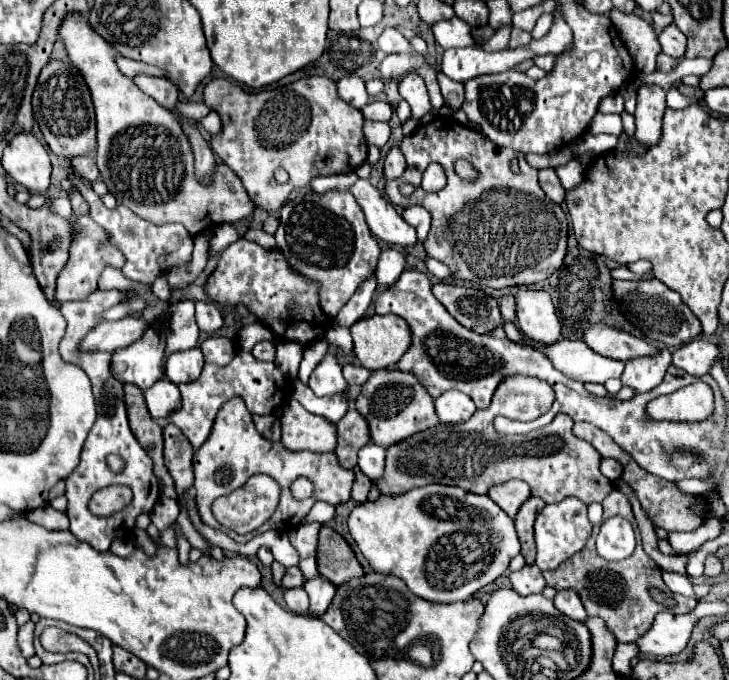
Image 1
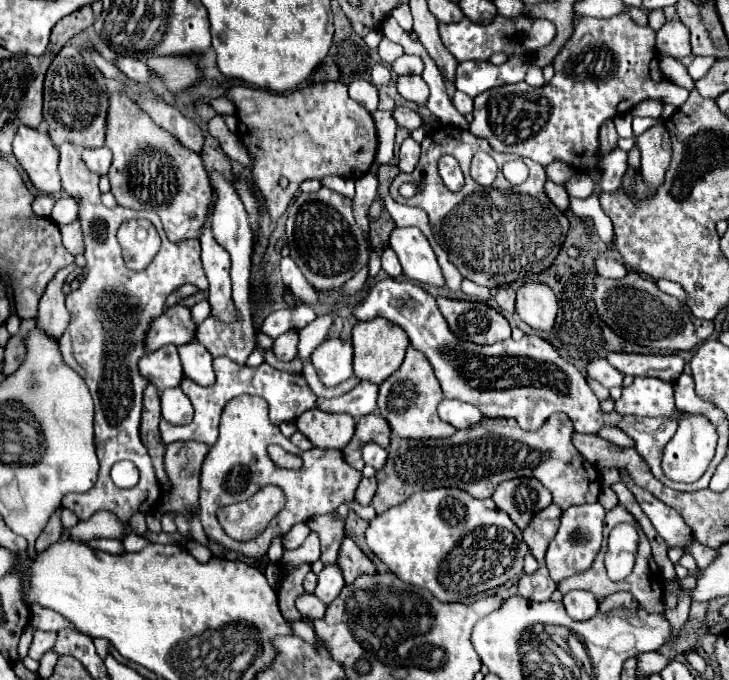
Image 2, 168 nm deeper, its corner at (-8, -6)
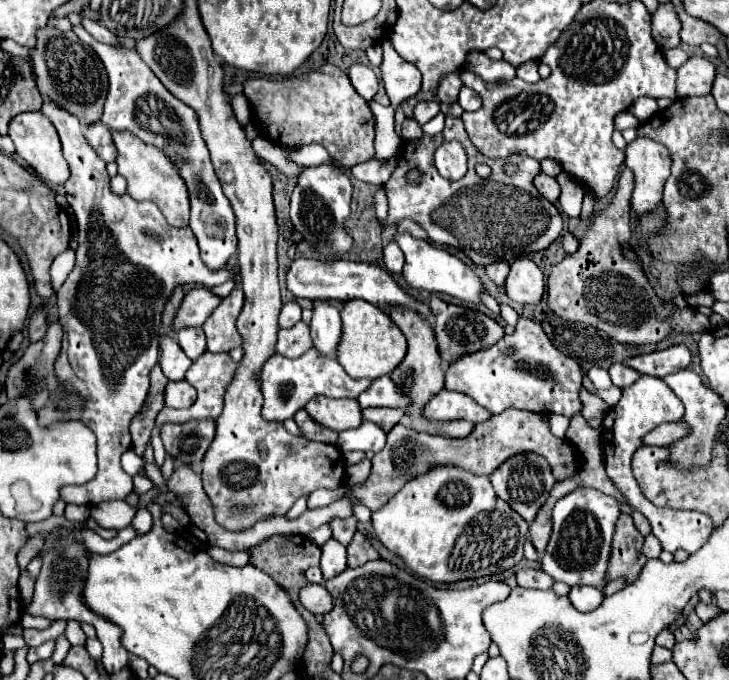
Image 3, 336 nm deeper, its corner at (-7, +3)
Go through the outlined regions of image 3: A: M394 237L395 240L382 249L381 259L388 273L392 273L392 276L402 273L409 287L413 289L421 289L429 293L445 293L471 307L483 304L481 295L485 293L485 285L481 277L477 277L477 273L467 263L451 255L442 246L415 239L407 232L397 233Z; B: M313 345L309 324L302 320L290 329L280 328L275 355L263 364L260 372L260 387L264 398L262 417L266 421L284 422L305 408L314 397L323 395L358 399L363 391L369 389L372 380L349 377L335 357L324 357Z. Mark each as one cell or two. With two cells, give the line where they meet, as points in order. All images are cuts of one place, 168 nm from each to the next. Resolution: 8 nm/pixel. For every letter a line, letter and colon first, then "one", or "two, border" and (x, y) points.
A: two, border (394, 240), (403, 253), (404, 263), (402, 272)
B: two, border (312, 348), (296, 357), (284, 356), (279, 352), (275, 352)

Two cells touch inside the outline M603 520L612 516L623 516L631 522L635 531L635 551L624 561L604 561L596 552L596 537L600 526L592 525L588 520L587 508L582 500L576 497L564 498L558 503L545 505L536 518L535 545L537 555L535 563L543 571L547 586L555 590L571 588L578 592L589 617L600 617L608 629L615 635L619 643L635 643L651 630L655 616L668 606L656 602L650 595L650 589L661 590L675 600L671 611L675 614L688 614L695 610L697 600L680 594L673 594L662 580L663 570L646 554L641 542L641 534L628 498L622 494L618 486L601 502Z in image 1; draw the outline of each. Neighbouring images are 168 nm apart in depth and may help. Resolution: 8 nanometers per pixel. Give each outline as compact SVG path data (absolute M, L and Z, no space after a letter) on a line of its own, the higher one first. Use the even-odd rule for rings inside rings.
M618 486L613 487L612 492L604 498L601 502L604 514L603 520L611 518L612 516L623 516L631 522L635 531L635 551L629 558L624 561L608 562L604 561L596 552L596 537L599 534L600 526L593 525L590 539L587 540L584 548L579 553L574 554L568 561L562 562L556 570L543 571L544 579L546 579L547 586L555 588L555 590L564 590L571 588L578 592L582 603L585 606L586 613L589 617L600 617L604 620L608 629L615 635L616 641L619 643L635 643L642 639L644 634L651 630L654 623L655 616L660 611L668 609L668 606L656 602L650 595L650 589L661 590L668 594L675 600L675 604L671 611L675 614L688 614L695 610L697 600L680 594L673 594L668 590L664 580L662 580L663 570L659 568L658 564L646 554L643 550L641 542L641 534L637 526L634 514L628 498L622 494Z
M576 497L564 498L558 503L545 505L536 518L535 545L537 555L535 563L541 571L556 570L562 562L574 556L584 548L592 533L592 523L588 520L588 505Z

